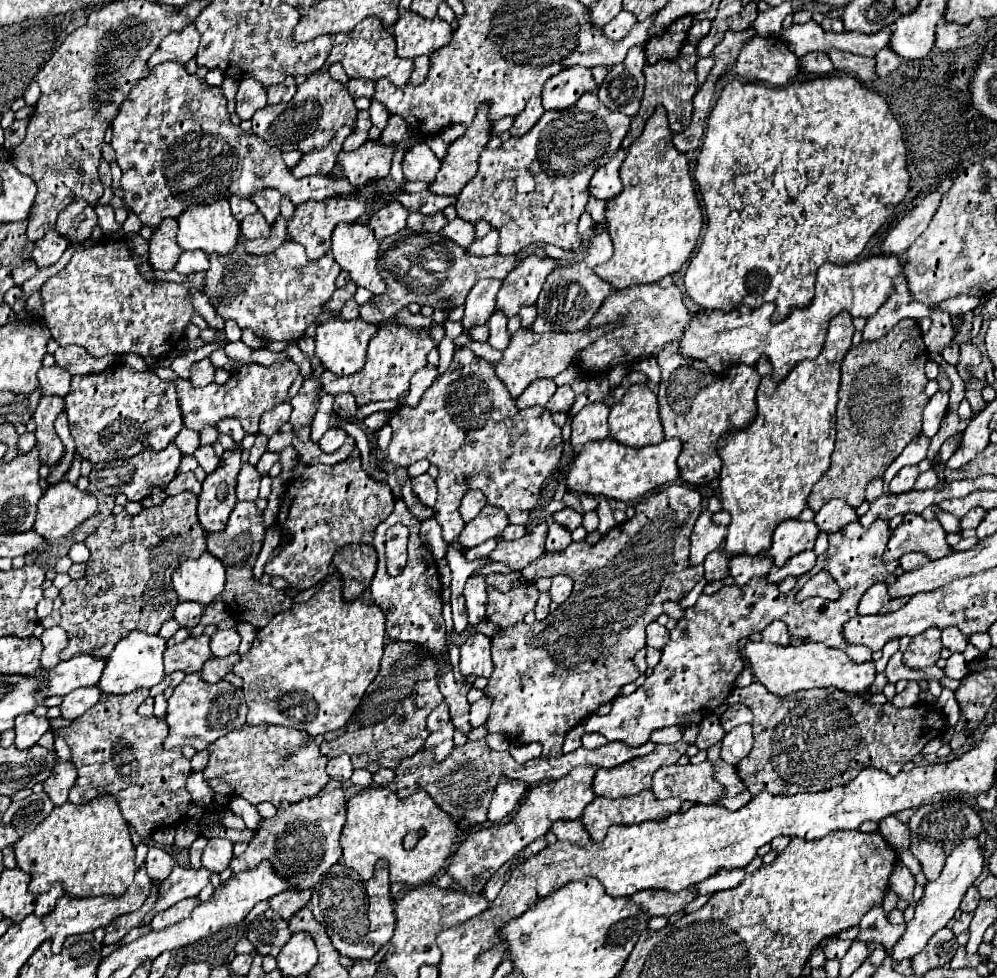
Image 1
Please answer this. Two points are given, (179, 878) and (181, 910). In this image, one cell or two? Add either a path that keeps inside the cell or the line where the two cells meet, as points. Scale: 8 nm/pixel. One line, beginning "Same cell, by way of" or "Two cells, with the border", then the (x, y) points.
Two cells, with the border (150, 924), (154, 915), (169, 909), (178, 901), (182, 901), (182, 899), (198, 896)

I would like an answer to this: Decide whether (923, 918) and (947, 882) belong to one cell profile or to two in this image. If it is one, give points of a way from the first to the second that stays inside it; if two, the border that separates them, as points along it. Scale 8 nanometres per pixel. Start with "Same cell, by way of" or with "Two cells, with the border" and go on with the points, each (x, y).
Same cell, by way of (939, 900)

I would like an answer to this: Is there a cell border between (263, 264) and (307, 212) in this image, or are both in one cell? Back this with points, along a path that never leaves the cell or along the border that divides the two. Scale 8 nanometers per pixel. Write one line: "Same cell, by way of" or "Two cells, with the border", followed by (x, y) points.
Two cells, with the border (289, 240), (303, 246), (308, 259), (311, 260), (321, 259), (328, 253)

